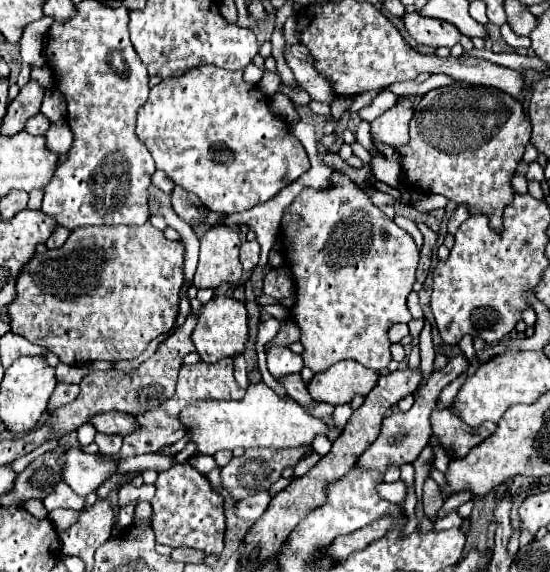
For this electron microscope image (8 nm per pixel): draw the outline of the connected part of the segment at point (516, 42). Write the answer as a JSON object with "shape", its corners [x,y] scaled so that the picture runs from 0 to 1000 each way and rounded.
{"shape":[[[922,40],[911,47],[911,61],[918,68],[918,75],[929,82],[929,86],[962,84],[965,82],[965,70],[962,65],[951,65],[951,61],[940,61]]]}

